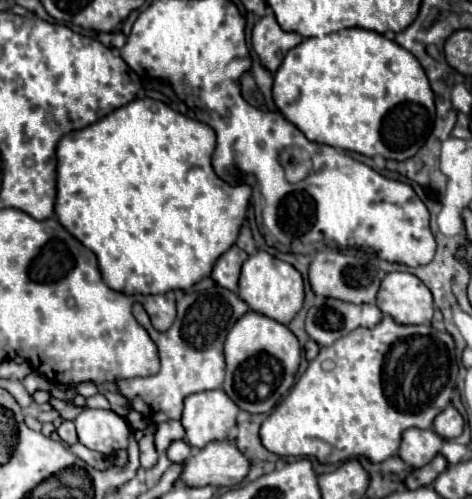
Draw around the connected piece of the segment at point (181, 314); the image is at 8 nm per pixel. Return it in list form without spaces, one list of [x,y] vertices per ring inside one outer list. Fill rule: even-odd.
[[[216,287],[214,295],[186,293],[178,299],[178,317],[166,335],[152,333],[152,341],[160,353],[160,371],[150,377],[118,379],[114,381],[120,395],[128,401],[130,409],[138,411],[148,423],[162,423],[180,419],[184,397],[208,389],[222,387],[224,381],[224,355],[222,345],[228,329],[250,309],[236,293]]]

